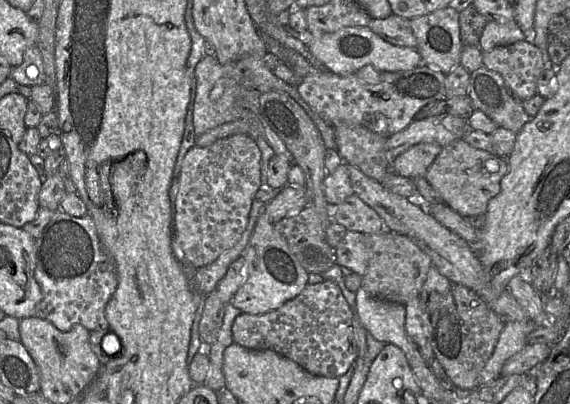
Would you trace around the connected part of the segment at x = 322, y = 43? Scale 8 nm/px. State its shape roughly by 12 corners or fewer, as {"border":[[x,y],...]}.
{"border":[[368,26],[313,38],[312,56],[348,76],[424,66],[417,48],[393,45]]}

